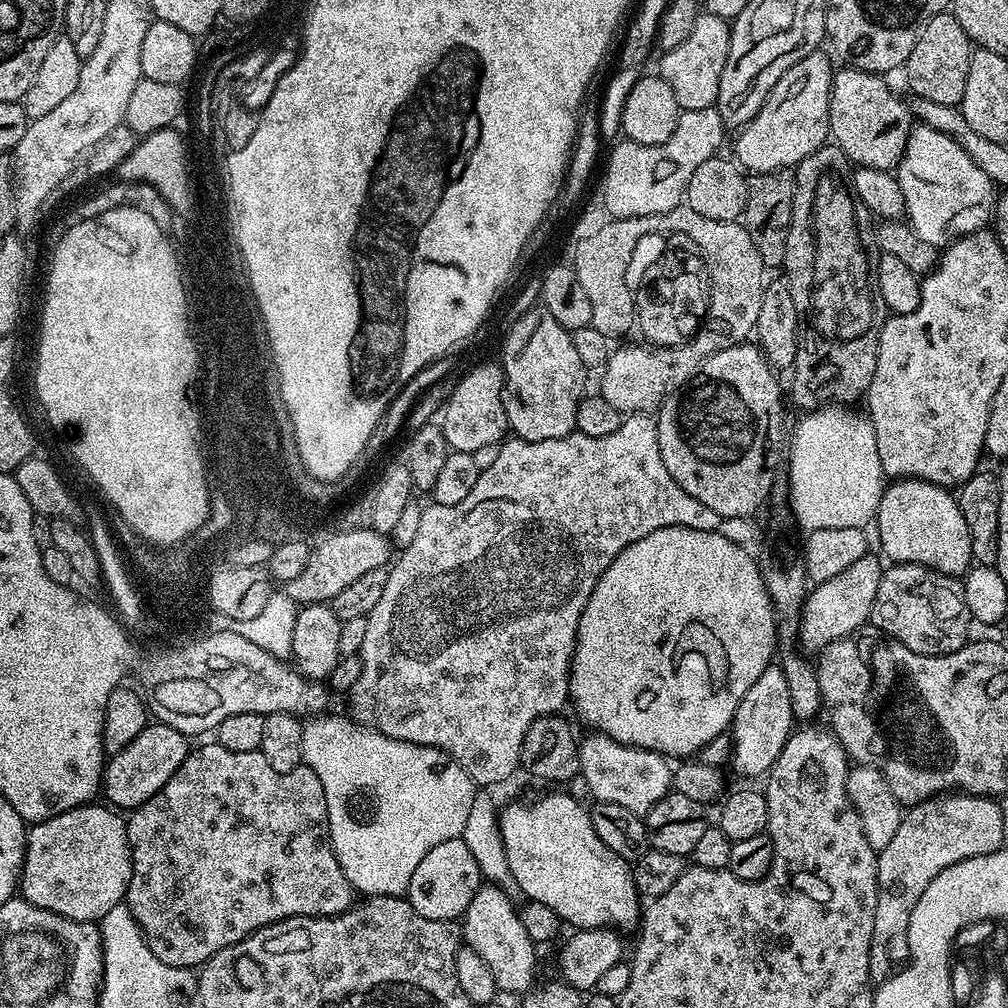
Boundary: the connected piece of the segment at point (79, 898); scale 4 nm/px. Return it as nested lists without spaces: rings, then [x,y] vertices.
[[[100,802],[84,804],[49,820],[35,821],[27,833],[18,885],[23,899],[68,920],[89,922],[98,922],[114,906],[125,903],[132,873],[132,851],[128,825],[119,811]]]

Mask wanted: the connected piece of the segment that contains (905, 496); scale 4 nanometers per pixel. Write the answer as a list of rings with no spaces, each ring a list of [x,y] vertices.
[[[902,479],[889,483],[885,487],[876,511],[875,528],[876,536],[880,539],[879,551],[885,557],[888,555],[892,564],[921,564],[957,578],[963,577],[968,569],[973,567],[970,530],[966,530],[966,518],[962,518],[962,510],[958,506],[955,495],[949,489],[939,488],[937,484],[925,480]]]

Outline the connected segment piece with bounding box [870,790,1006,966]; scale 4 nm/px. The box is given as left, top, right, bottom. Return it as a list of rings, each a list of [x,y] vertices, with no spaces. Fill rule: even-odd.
[[[953,790],[911,805],[901,815],[894,839],[876,857],[878,898],[870,946],[873,966],[899,965],[908,956],[910,914],[914,914],[914,906],[918,906],[918,898],[922,898],[926,886],[942,870],[966,858],[978,858],[1005,847],[1004,812],[996,804],[999,803],[990,796],[972,796],[963,790]]]

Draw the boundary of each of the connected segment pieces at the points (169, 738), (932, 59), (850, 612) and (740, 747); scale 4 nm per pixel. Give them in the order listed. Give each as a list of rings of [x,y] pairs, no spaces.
[[[149,722],[142,730],[142,734],[138,734],[138,738],[134,738],[134,742],[126,746],[126,750],[114,754],[105,763],[102,781],[103,799],[116,810],[131,810],[142,806],[147,800],[154,798],[154,794],[158,794],[158,790],[162,790],[162,786],[170,782],[174,770],[182,766],[190,751],[188,744],[189,737],[174,730],[174,726]]]
[[[951,11],[940,12],[918,34],[918,42],[914,42],[914,50],[910,50],[910,58],[906,65],[908,84],[916,91],[915,95],[922,100],[959,105],[962,94],[966,90],[966,74],[970,74],[970,58],[974,45],[969,40],[966,30],[958,22]]]
[[[875,555],[858,558],[858,562],[842,570],[842,574],[834,574],[834,578],[819,581],[809,591],[808,599],[804,601],[804,612],[800,615],[798,641],[805,653],[819,654],[828,644],[851,637],[871,621],[874,594],[878,594],[878,582],[882,582],[885,569],[885,565],[880,564],[881,557]]]
[[[770,666],[754,678],[754,686],[738,702],[738,710],[732,719],[730,735],[732,754],[730,768],[740,776],[763,777],[776,764],[778,754],[786,746],[794,731],[794,717],[790,702],[790,686],[786,686],[783,667]]]

